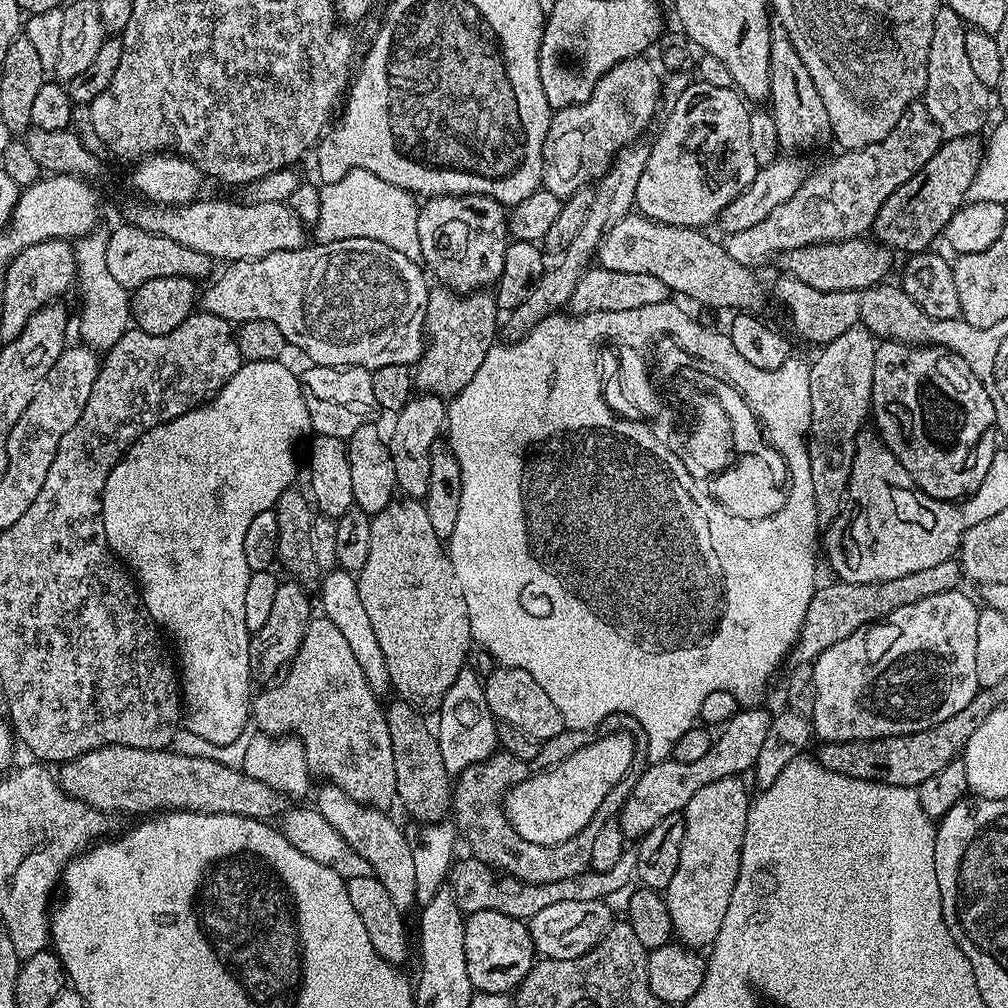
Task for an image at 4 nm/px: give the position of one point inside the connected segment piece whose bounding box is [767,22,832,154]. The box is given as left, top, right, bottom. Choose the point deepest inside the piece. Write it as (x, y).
(800, 117)

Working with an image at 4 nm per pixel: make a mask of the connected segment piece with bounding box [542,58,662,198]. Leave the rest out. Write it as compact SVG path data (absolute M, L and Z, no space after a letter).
M633 58L618 62L594 86L594 94L581 104L561 108L553 115L548 124L548 133L544 143L544 165L542 166L543 191L561 198L573 196L579 188L591 185L606 174L612 160L626 145L637 143L640 136L652 124L656 116L656 107L662 104L662 80L644 61L644 58Z

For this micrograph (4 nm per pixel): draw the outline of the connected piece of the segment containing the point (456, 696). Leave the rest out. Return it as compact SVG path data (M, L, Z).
M472 670L460 671L454 678L454 686L450 686L450 690L446 690L446 698L442 698L442 706L438 709L439 716L440 721L434 724L434 731L438 738L438 746L442 750L442 762L446 762L448 773L459 774L468 766L490 759L497 751L498 721L486 702L481 677Z

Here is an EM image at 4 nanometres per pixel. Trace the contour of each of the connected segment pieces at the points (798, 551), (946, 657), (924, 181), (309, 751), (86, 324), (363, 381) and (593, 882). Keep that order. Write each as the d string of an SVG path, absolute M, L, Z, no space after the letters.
M665 302L658 306L642 306L638 310L585 312L573 315L571 317L573 320L567 320L564 314L547 316L542 322L538 322L538 326L534 326L534 330L530 330L520 340L508 343L500 342L492 347L486 354L486 358L482 358L482 366L478 366L478 374L474 374L474 378L470 378L466 388L458 393L457 396L451 397L446 404L448 409L446 439L449 448L451 448L454 454L454 458L458 460L462 476L462 498L458 502L458 526L454 526L454 534L447 537L446 551L450 562L454 566L454 574L458 574L458 582L462 582L462 598L466 598L466 610L470 614L470 630L472 631L473 641L477 645L481 644L489 652L487 655L497 665L526 670L526 674L530 674L530 678L534 678L534 682L538 682L538 686L542 686L542 690L546 690L546 695L550 697L550 702L554 702L554 706L558 706L558 714L562 714L566 728L583 729L585 726L595 726L594 724L602 722L604 724L615 712L634 714L639 724L639 731L643 734L645 732L648 735L644 736L648 746L647 755L649 764L657 764L671 757L674 742L678 742L678 738L682 734L686 734L686 730L690 730L697 723L702 701L706 699L707 695L714 694L714 690L726 690L730 694L734 694L734 698L744 706L759 701L756 699L763 694L764 687L767 686L768 679L772 676L772 671L783 660L786 660L786 657L791 653L792 645L796 643L798 634L802 630L802 618L806 618L806 606L810 606L810 598L815 594L818 587L818 581L816 581L816 552L818 556L818 528L816 532L816 524L818 525L818 517L815 511L810 510L804 516L772 516L772 518L742 516L740 512L732 510L718 496L716 482L706 482L700 476L692 476L692 470L688 467L687 462L683 460L683 455L670 448L670 446L666 446L666 438L662 435L659 427L655 428L648 420L627 420L630 401L626 390L630 388L630 368L626 366L626 353L630 352L630 350L638 350L638 354L646 354L646 352L654 350L655 354L656 348L666 348L666 345L677 344L686 355L693 356L696 360L701 360L701 365L707 366L710 362L714 362L714 367L711 369L713 373L719 374L721 377L725 374L730 374L728 390L742 400L742 404L750 412L750 418L752 418L752 424L754 424L752 426L752 434L742 441L742 446L770 446L770 486L772 486L772 492L805 492L804 494L776 494L776 496L778 498L805 498L809 504L815 503L814 482L810 478L810 458L808 457L807 442L808 427L810 426L809 365L796 360L797 358L789 358L782 366L778 366L778 370L758 370L758 366L750 366L750 362L746 362L746 358L742 358L742 354L738 354L738 350L734 350L734 342L728 336L727 331L720 330L720 332L715 332L714 329L707 328L706 325L699 324L696 320L691 320L678 305L672 303Z
M957 590L922 598L914 606L902 606L902 610L894 610L886 619L854 630L842 642L834 642L812 664L814 710L810 723L813 733L824 742L877 740L926 730L938 726L938 722L946 722L946 718L954 718L981 691L977 669L979 617L978 604L964 590Z
M979 135L953 136L941 143L940 149L922 166L918 174L911 176L886 202L874 218L870 229L877 244L884 244L893 253L911 254L931 249L943 233L944 227L966 202L974 178L980 169L982 140Z
M314 618L309 622L306 638L302 638L298 654L294 654L283 675L251 697L250 720L253 725L260 727L257 729L265 736L297 736L304 747L309 773L313 777L321 776L321 781L338 786L360 804L384 810L389 807L387 804L391 800L393 803L397 799L394 750L390 750L390 730L386 726L384 708L370 690L366 674L362 674L362 666L358 666L350 645L335 628L334 622L323 618Z
M102 228L95 229L79 237L73 243L76 262L77 287L82 294L82 310L78 320L78 332L85 347L96 352L105 352L112 348L122 334L131 327L131 293L119 285L110 270L107 269L106 246L108 232Z
M308 366L304 373L299 373L298 379L304 390L308 423L315 435L333 436L347 441L348 436L358 430L358 426L369 423L373 419L372 415L377 415L374 382L369 369Z
M626 850L608 872L587 870L574 877L562 878L561 881L541 884L517 880L513 876L501 874L480 860L467 859L457 859L450 873L450 887L461 912L467 914L478 910L498 910L498 914L510 914L510 918L525 922L531 920L534 914L546 910L546 906L554 906L558 902L607 901L608 896L614 895L615 892L623 893L629 887L627 884L633 883L636 875L636 853L632 850Z

